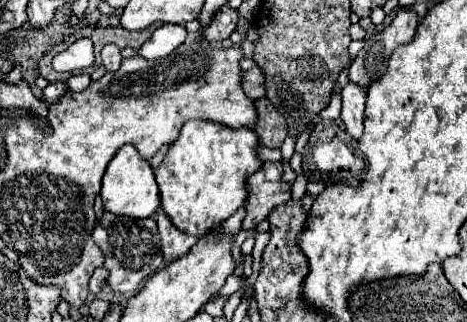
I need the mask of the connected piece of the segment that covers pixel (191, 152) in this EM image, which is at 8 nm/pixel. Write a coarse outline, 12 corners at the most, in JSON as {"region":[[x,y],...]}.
{"region":[[185,122],[155,170],[163,212],[203,238],[247,202],[253,130]]}

